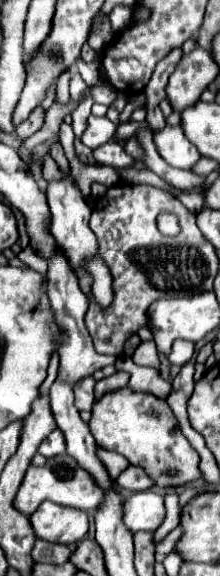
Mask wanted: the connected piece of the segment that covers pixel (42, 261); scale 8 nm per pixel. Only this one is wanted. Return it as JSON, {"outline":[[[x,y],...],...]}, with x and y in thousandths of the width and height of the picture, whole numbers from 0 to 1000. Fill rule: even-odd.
{"outline":[[[141,427],[105,432],[77,446],[100,451],[118,460],[145,467],[173,470],[186,476],[209,476],[218,467],[218,457],[205,448],[191,448]]]}

